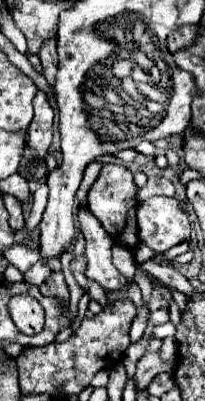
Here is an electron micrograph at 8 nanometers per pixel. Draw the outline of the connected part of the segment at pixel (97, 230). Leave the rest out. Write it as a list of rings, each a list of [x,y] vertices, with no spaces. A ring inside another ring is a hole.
[[[86,207],[80,209],[78,219],[80,219],[80,231],[86,237],[86,257],[88,257],[86,277],[102,285],[104,291],[124,287],[126,277],[112,263],[112,249],[110,249],[112,239],[106,233],[106,229]]]

